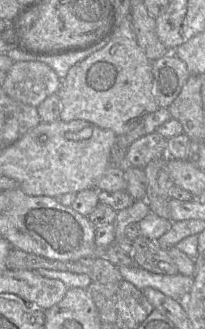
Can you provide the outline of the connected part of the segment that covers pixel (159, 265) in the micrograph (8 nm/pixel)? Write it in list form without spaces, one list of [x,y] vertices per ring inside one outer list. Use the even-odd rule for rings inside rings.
[[[139,235],[128,254],[134,264],[155,274],[175,275],[177,265],[170,257],[167,248],[161,248],[157,241]]]

